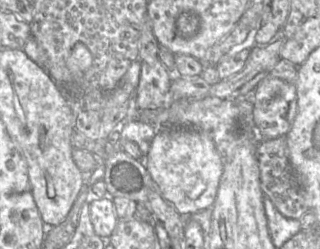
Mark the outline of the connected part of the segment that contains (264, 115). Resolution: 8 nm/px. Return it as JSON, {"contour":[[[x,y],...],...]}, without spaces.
{"contour":[[[280,59],[250,95],[253,103],[253,120],[260,141],[286,136],[291,129],[297,114],[297,71],[298,67],[293,63]]]}

